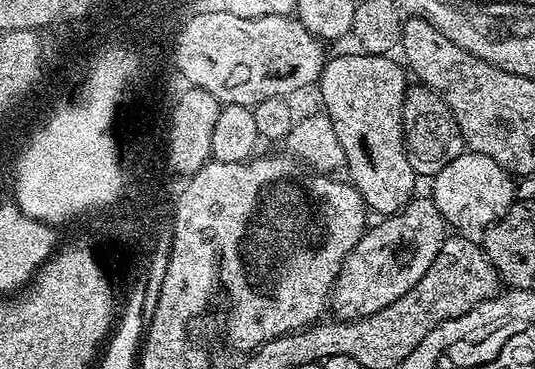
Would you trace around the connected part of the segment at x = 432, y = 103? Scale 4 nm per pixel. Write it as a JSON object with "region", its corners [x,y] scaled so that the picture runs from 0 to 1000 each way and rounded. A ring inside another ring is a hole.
{"region":[[[789,225],[763,238],[753,263],[753,393],[761,404],[764,453],[772,453],[778,482],[783,485],[811,482],[828,453],[869,409],[854,322],[847,322],[830,274]]]}

